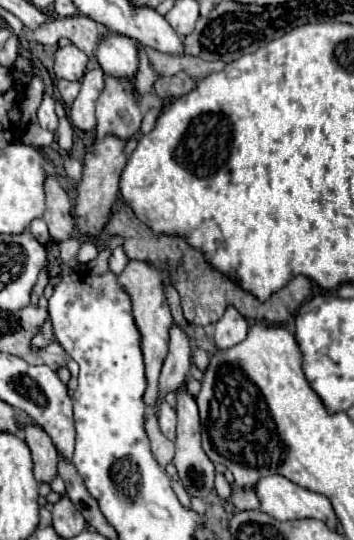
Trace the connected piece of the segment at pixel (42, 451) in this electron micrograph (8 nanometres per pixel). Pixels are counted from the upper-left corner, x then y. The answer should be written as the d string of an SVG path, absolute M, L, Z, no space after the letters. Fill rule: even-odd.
M28 426L24 440L26 440L26 444L28 444L30 450L32 450L34 478L36 478L38 482L50 484L50 482L58 476L58 472L56 472L58 456L56 456L56 448L54 448L50 436L48 436L42 428Z

